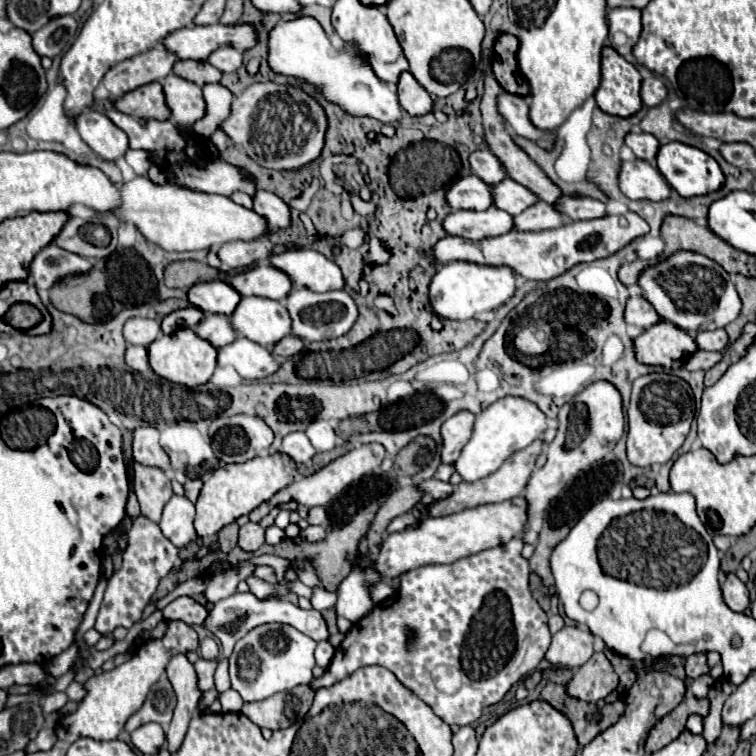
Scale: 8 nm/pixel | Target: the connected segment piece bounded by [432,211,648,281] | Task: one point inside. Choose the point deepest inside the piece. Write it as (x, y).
(542, 255)

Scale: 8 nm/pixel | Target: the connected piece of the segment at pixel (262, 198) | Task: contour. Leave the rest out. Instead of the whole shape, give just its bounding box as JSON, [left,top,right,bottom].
[252,189,290,227]

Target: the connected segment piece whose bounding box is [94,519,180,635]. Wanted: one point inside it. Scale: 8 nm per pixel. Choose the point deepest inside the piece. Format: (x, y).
(148, 557)

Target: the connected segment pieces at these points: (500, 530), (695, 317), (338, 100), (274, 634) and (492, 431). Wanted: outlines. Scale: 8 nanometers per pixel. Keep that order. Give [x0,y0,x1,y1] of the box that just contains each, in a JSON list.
[[376,497,528,577],[636,251,740,335],[268,15,402,123],[230,623,316,701],[456,397,546,481]]

